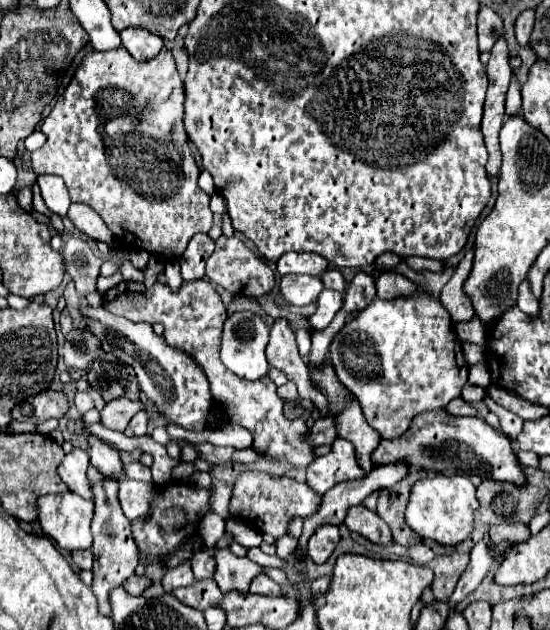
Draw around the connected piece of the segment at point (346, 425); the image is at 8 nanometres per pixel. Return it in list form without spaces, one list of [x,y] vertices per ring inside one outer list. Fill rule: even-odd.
[[[353,400],[337,418],[337,430],[339,436],[347,438],[349,442],[353,442],[355,452],[357,452],[357,462],[363,466],[363,470],[371,472],[373,470],[373,462],[371,462],[371,454],[375,450],[375,446],[379,446],[379,434],[375,434],[371,430],[371,426],[367,426],[365,416],[361,414],[361,406],[357,400]]]

